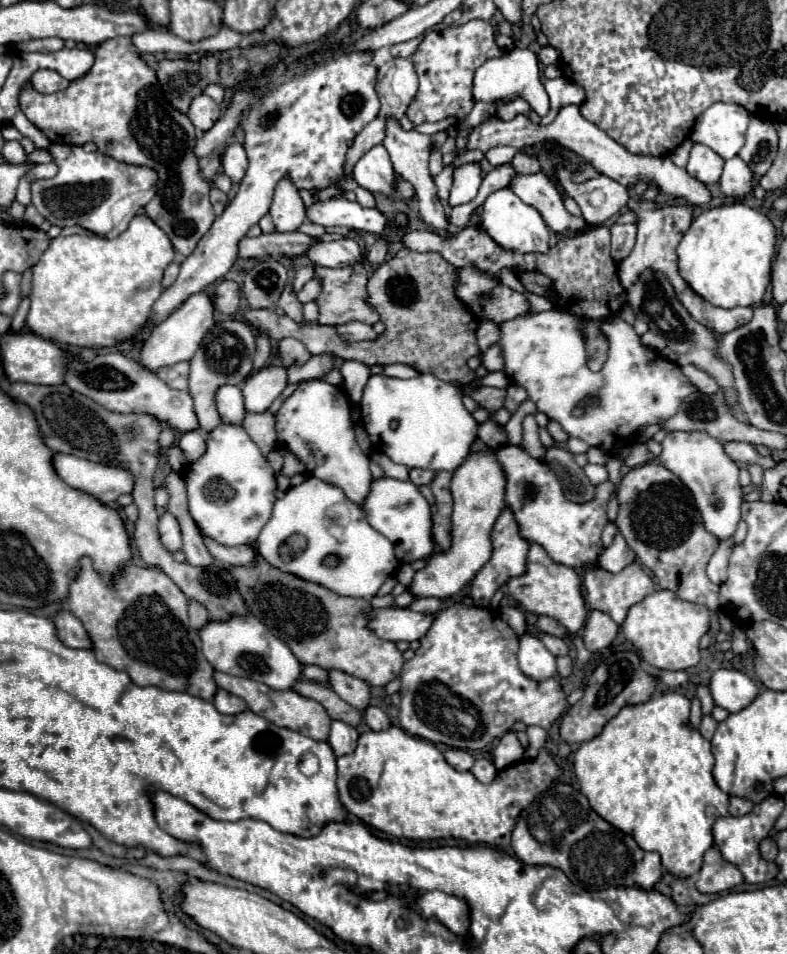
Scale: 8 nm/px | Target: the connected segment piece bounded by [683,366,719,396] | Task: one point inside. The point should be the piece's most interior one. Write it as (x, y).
(706, 384)

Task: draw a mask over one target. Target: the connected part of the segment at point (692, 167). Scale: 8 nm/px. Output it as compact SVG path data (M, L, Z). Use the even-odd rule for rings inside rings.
M695 144L685 170L691 178L709 186L715 184L723 172L723 158L711 152L711 148L707 148L705 144Z

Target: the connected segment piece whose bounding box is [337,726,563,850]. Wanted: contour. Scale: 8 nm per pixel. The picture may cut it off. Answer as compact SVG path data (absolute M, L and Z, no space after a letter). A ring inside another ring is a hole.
M391 726L389 730L383 730L383 732L369 730L361 734L355 752L337 758L337 786L339 786L341 802L351 814L355 814L367 826L381 830L399 840L455 838L455 840L465 840L471 846L483 844L483 846L501 848L501 850L509 848L511 832L521 812L541 792L545 792L551 786L551 782L557 782L561 772L563 770L555 762L555 758L545 748L541 748L537 758L525 758L505 768L487 786L475 780L471 772L459 772L453 766L449 766L443 754L435 748L435 744L423 738L415 738L397 726Z

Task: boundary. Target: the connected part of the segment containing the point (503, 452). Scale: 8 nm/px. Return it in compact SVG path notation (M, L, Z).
M505 444L495 450L503 470L507 474L507 506L515 512L519 520L519 528L523 538L529 542L539 542L547 554L565 566L571 568L597 568L597 558L603 552L601 532L609 522L607 518L607 502L611 494L617 490L611 480L605 480L595 486L595 498L583 504L571 502L565 498L563 488L553 474L553 470L543 462L531 458L521 446Z

